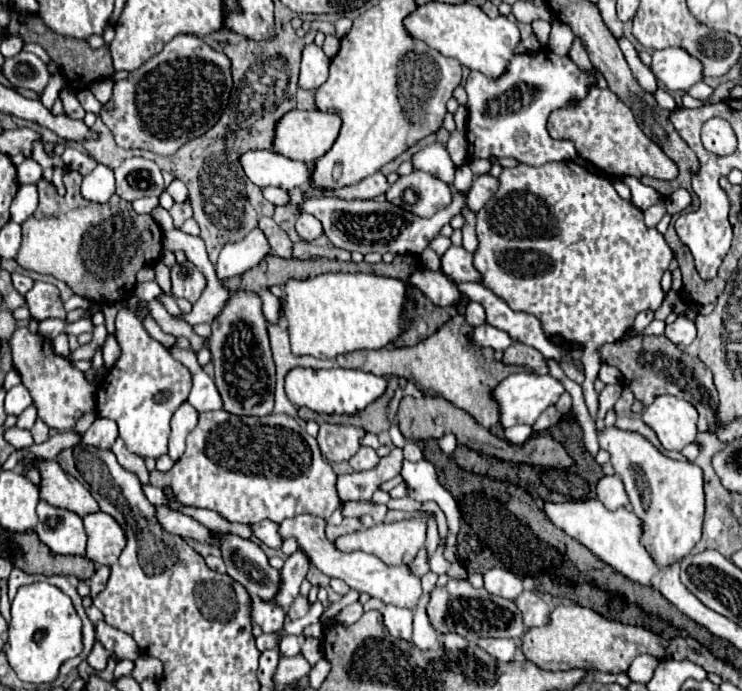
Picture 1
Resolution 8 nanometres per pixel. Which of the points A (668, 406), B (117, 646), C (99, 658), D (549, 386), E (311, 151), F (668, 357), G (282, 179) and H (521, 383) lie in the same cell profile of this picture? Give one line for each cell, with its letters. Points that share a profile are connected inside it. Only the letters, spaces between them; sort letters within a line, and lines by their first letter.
A
B
C
D H
E
F
G

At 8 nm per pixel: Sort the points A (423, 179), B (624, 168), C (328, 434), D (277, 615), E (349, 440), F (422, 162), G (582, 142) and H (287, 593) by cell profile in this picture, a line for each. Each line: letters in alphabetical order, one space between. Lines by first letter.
A
B G
C E
D
F
H

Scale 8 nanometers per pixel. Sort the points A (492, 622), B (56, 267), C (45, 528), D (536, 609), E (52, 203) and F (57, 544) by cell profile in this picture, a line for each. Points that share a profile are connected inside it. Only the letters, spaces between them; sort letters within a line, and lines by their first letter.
A
B E
C F
D

